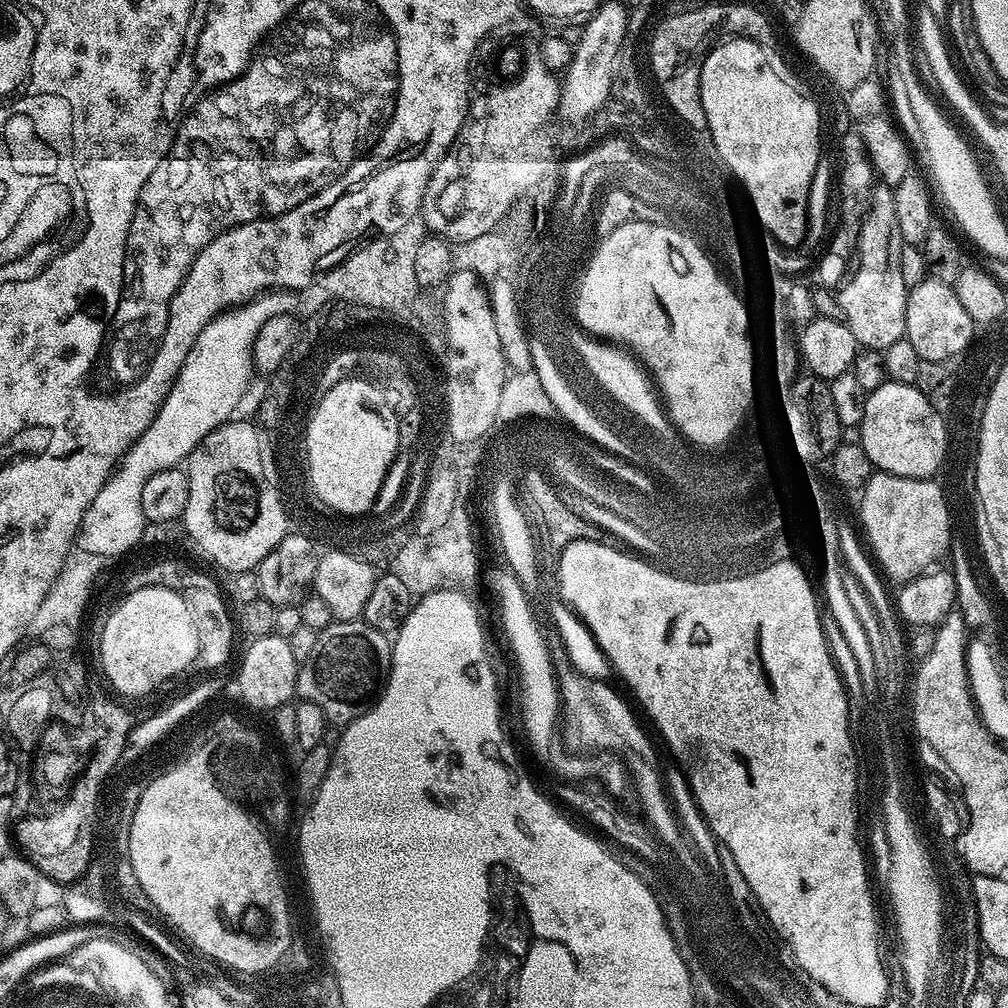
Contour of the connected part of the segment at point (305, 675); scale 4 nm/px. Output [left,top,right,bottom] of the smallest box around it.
[296,619,393,725]

